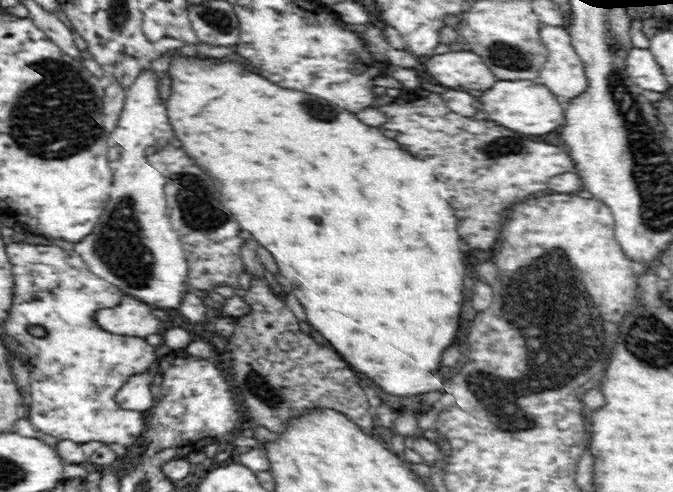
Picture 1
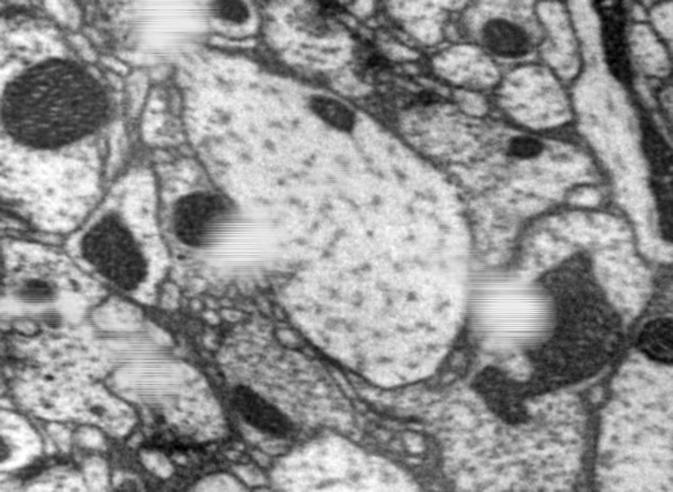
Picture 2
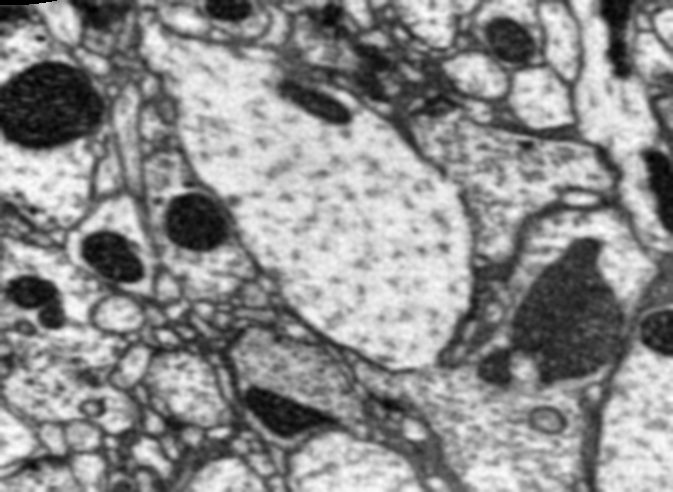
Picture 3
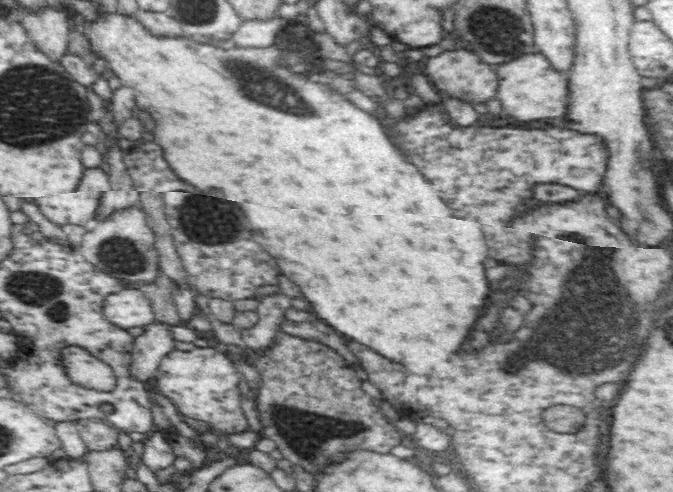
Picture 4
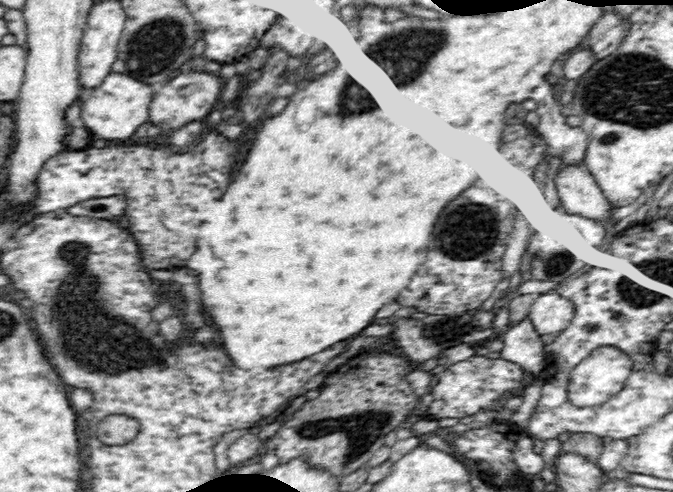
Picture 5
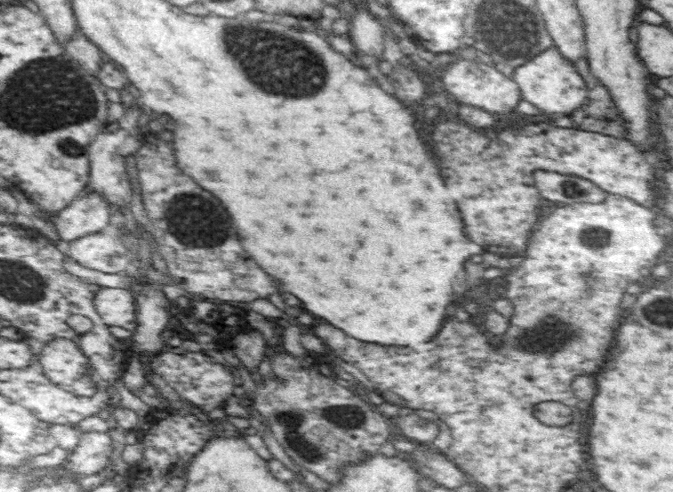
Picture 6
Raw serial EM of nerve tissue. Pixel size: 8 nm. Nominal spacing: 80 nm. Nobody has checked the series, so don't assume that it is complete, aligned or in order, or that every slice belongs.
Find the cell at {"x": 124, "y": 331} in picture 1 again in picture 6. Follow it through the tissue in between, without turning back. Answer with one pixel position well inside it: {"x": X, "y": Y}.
{"x": 117, "y": 307}

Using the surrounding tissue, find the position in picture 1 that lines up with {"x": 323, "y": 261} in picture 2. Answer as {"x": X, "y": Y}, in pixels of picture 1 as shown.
{"x": 313, "y": 235}

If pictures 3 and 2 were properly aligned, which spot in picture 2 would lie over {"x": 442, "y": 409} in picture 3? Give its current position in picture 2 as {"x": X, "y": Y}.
{"x": 442, "y": 419}

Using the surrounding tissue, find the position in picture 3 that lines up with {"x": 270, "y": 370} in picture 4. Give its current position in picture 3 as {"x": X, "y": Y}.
{"x": 253, "y": 365}

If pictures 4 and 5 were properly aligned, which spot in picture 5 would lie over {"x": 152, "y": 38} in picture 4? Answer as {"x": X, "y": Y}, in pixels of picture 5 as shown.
{"x": 502, "y": 25}

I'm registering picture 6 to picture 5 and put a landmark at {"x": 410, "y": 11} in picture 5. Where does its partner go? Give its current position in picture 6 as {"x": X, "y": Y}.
{"x": 269, "y": 21}

